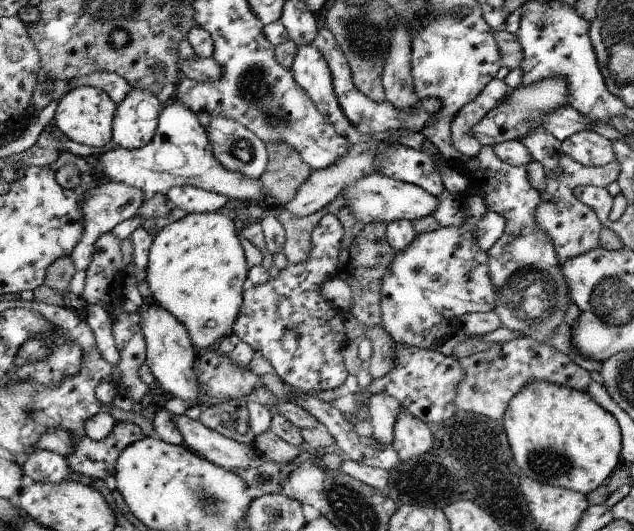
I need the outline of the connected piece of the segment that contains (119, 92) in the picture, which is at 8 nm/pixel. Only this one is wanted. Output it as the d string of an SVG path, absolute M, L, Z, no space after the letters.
M96 71L72 80L69 83L69 92L76 87L91 86L109 94L114 102L121 103L125 96L132 90L131 86L116 73Z

